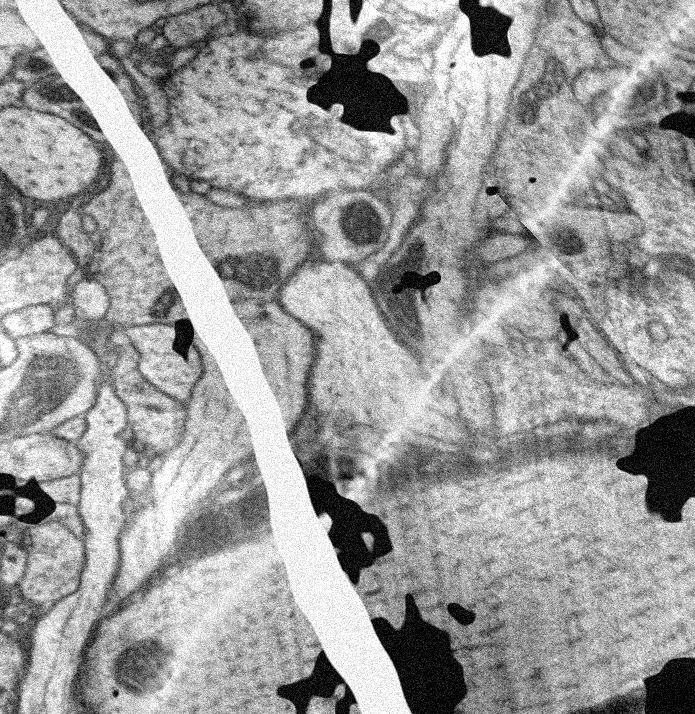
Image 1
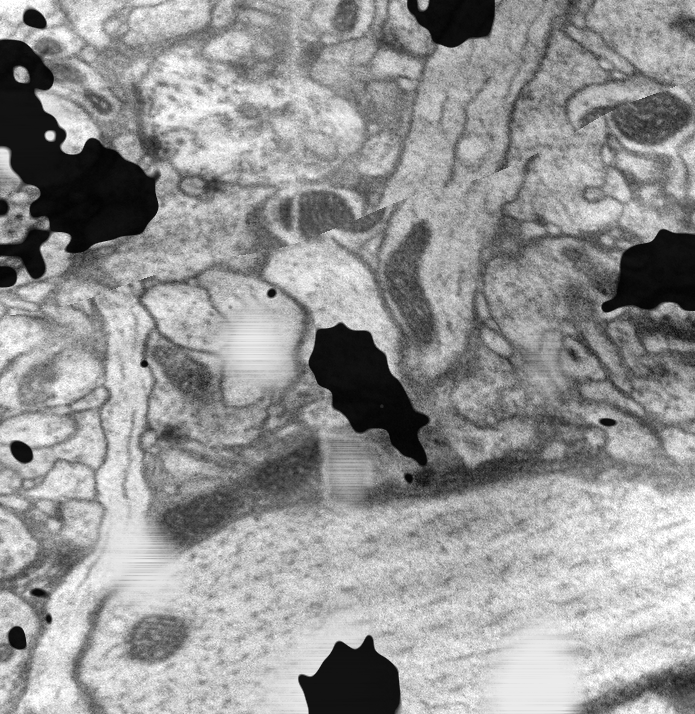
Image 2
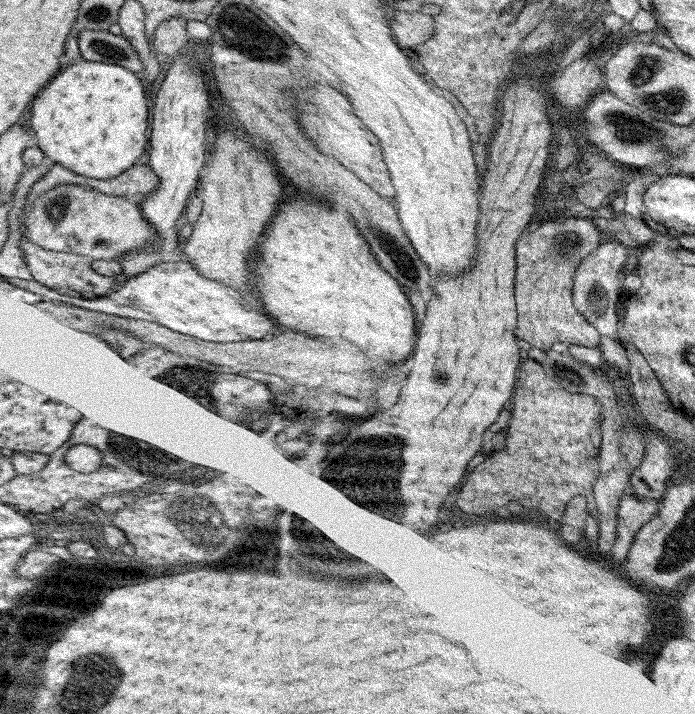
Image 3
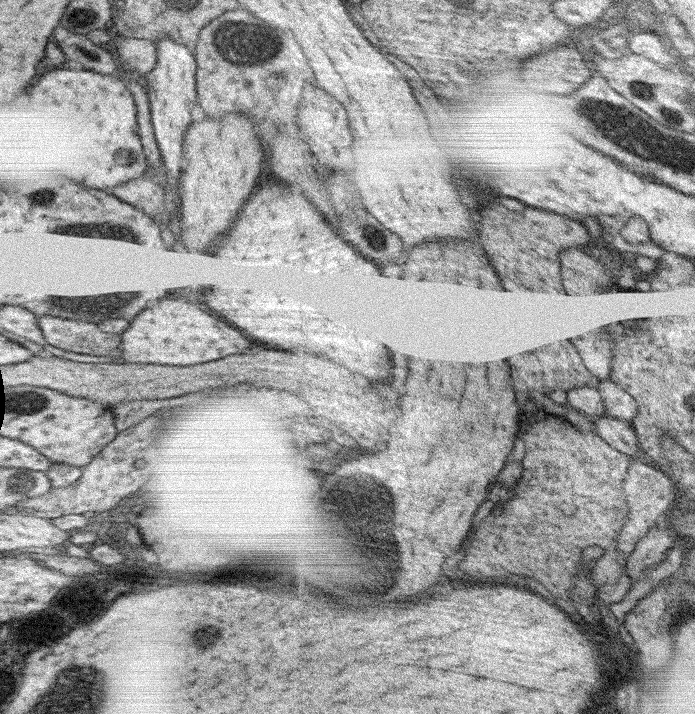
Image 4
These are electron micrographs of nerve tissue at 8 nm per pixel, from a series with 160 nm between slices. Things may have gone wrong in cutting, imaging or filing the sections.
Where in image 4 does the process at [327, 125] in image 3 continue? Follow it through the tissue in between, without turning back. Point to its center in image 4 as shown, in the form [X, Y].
[327, 125]

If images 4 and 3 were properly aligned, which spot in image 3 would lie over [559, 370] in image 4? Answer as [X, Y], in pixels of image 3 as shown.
[562, 332]

